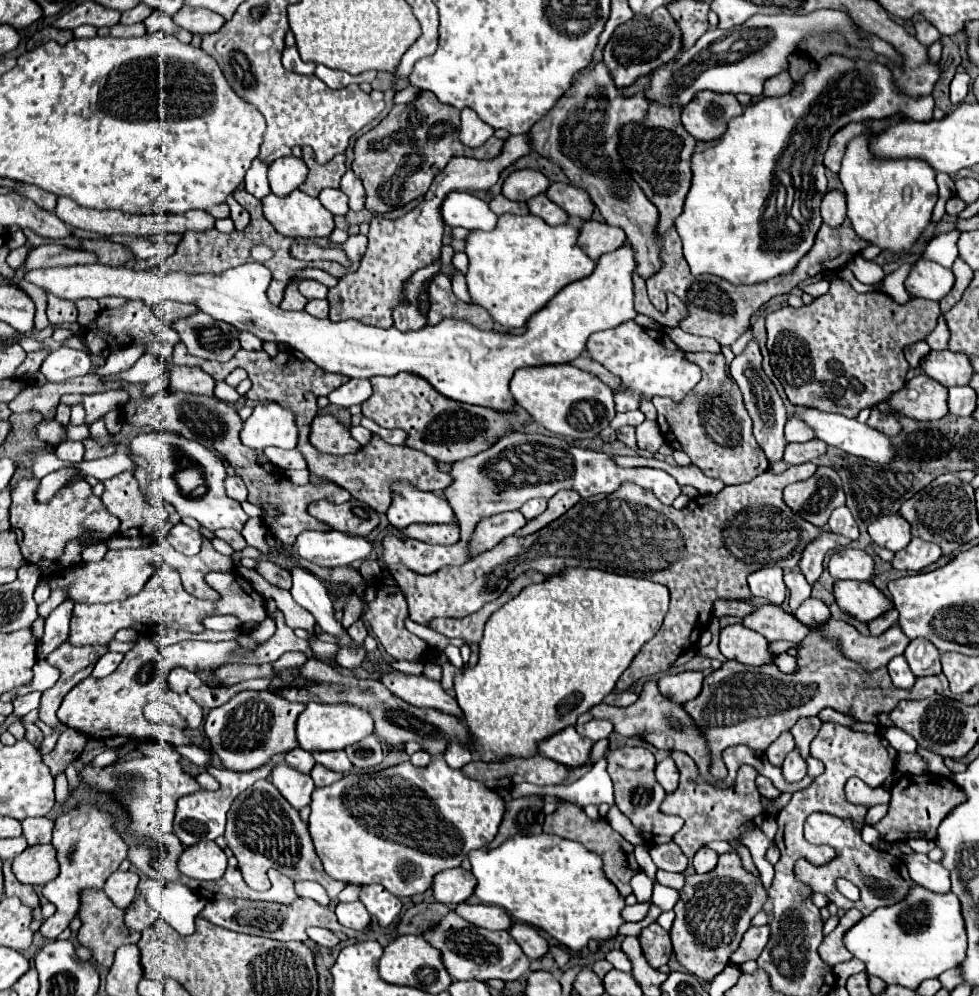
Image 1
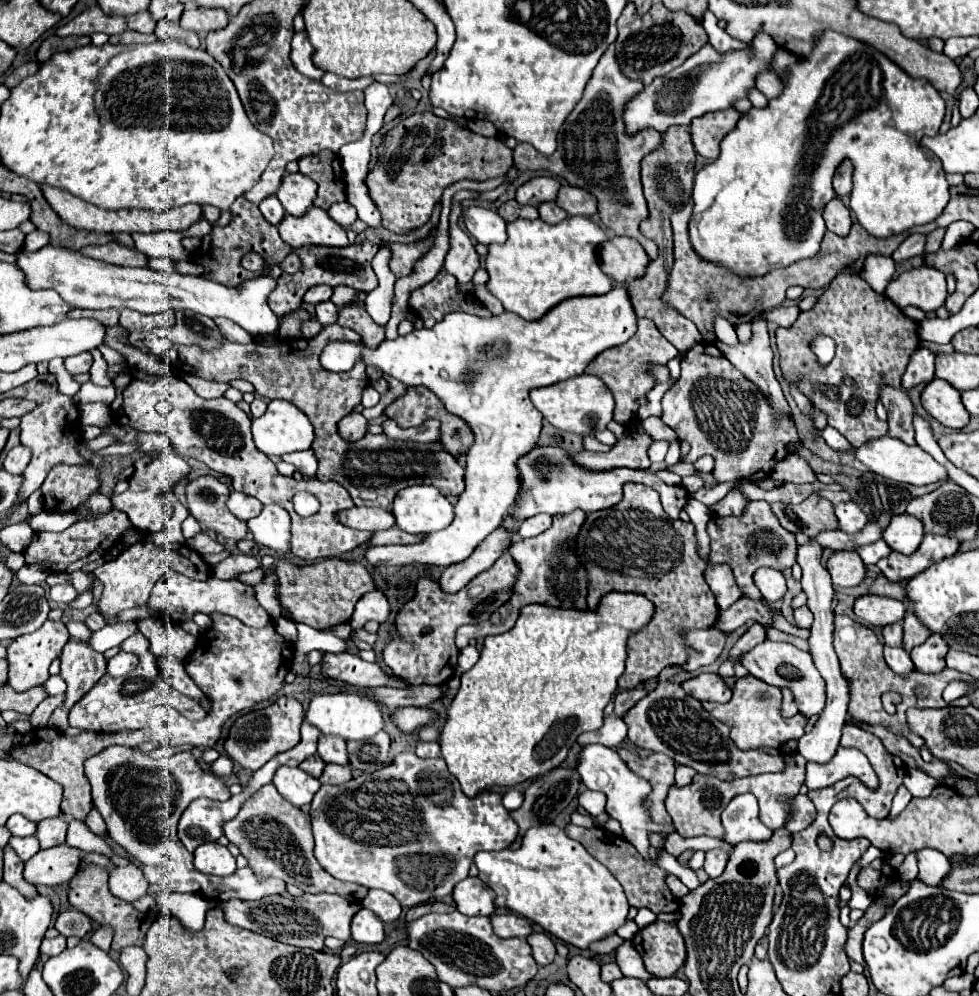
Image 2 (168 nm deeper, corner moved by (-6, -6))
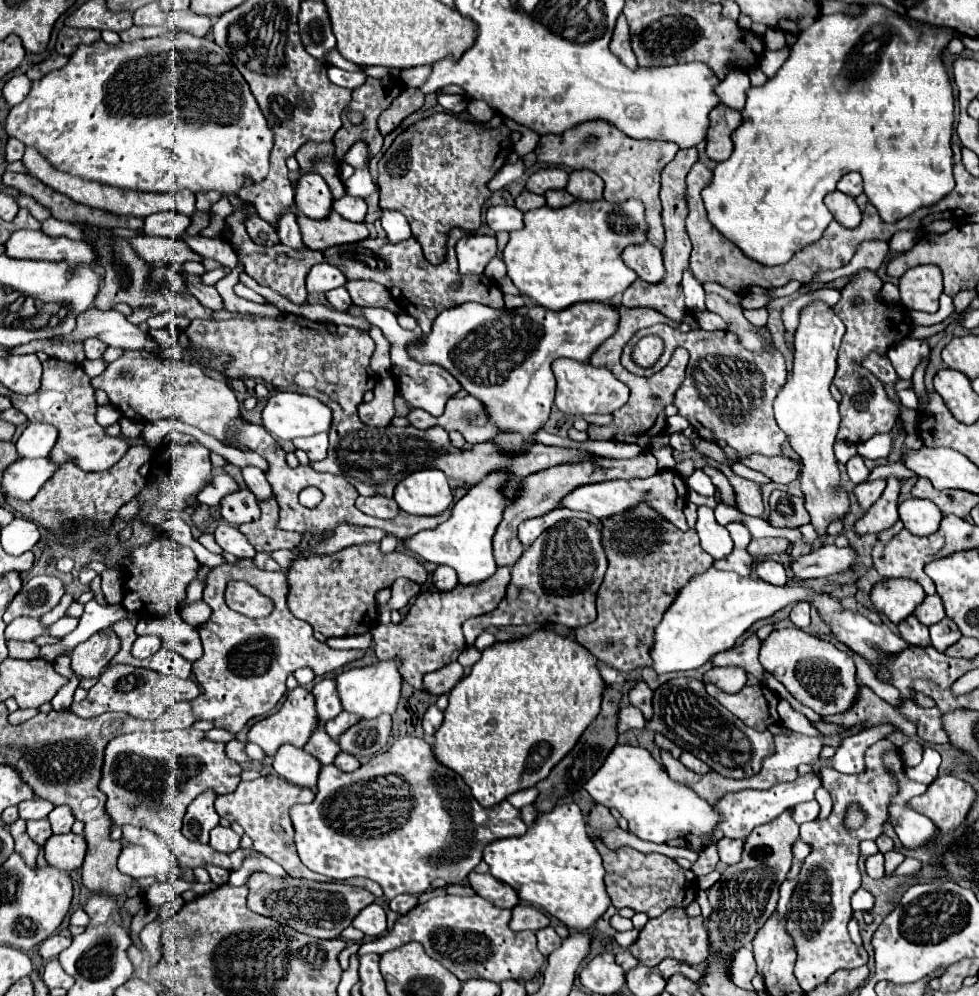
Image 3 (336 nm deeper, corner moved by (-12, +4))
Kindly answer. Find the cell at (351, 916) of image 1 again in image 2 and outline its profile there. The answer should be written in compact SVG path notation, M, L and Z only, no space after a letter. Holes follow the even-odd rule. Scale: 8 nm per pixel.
M360 909L352 917L352 939L358 943L380 943L384 939L382 921L368 909Z

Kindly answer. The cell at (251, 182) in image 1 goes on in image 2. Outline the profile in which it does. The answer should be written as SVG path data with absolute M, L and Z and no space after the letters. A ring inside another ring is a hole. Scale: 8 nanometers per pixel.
M268 195L266 199L262 199L262 201L258 203L258 209L262 211L262 215L264 215L272 225L278 225L280 219L284 217L284 207L282 207L282 203L278 201L276 195Z

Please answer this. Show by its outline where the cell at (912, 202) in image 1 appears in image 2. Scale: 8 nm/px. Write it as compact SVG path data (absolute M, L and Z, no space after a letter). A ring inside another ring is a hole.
M832 31L824 33L808 59L802 59L792 69L782 95L768 101L764 109L744 113L736 129L722 139L718 159L696 173L692 193L694 211L688 223L694 253L702 261L714 263L742 279L762 277L774 269L814 257L826 233L822 209L834 197L832 175L836 165L845 159L850 159L854 167L850 209L870 235L886 239L934 221L950 195L940 161L928 149L920 149L920 137L936 135L942 119L944 99L928 81L908 77L888 57L852 37ZM882 197L886 199L886 207L880 207Z

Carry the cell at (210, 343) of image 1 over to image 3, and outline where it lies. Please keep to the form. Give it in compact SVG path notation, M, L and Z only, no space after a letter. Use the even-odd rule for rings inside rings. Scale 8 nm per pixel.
M80 225L82 231L86 231L86 241L94 247L94 251L98 253L98 269L104 275L104 285L102 291L98 293L98 299L94 301L94 309L98 311L112 311L114 305L118 303L126 303L130 305L134 311L132 315L128 315L128 321L134 325L144 323L148 317L158 315L166 309L180 313L188 319L210 319L212 311L208 307L202 307L198 303L198 299L194 299L194 295L190 295L188 291L170 291L170 287L160 287L158 291L154 287L150 287L150 271L152 265L146 263L140 255L136 255L136 251L132 249L130 241L124 237L114 237L112 229L104 229L104 227L94 227L94 225Z

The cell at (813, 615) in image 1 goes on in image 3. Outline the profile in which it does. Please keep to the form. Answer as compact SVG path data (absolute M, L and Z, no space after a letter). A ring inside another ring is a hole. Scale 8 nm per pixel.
M796 603L790 611L790 621L798 629L806 629L810 625L810 605L808 603Z

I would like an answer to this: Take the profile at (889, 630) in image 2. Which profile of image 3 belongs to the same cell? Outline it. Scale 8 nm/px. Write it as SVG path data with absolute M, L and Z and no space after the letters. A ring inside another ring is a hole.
M914 615L900 621L898 623L898 629L900 629L900 637L908 643L908 645L930 645L930 635L928 635L928 627L922 625Z

